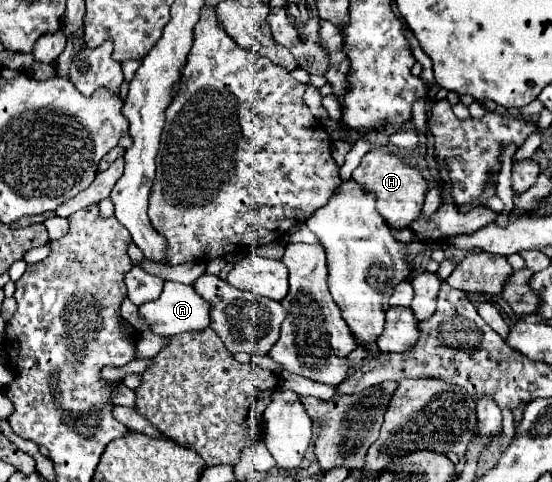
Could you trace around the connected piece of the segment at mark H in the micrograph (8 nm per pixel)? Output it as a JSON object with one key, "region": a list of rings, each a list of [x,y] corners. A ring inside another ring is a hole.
{"region":[[[374,149],[362,157],[362,163],[352,173],[352,179],[358,181],[358,185],[364,187],[364,191],[372,193],[376,197],[376,209],[384,217],[386,225],[392,229],[392,233],[410,229],[410,225],[420,217],[422,205],[424,205],[424,193],[426,193],[426,181],[424,177],[410,167],[400,157],[388,153],[388,149]]]}

